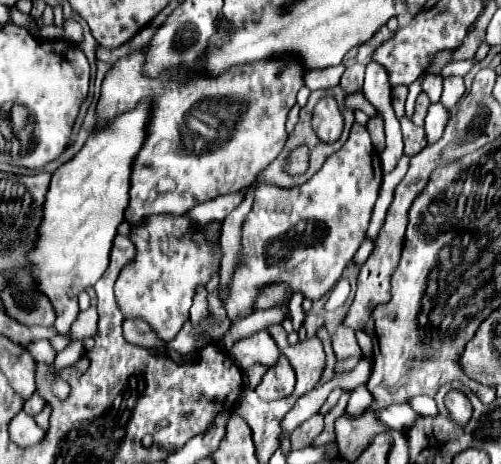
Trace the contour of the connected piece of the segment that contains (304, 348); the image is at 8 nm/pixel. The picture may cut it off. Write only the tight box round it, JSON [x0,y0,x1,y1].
[269,324,325,396]

